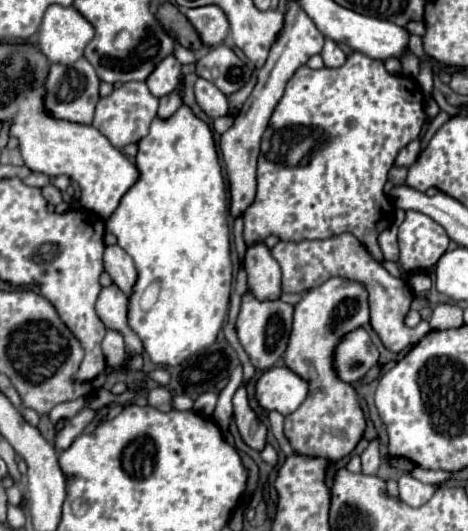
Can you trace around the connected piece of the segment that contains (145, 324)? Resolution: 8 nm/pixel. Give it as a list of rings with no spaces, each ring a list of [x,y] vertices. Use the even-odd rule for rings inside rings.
[[[186,104],[170,118],[156,118],[152,122],[148,136],[138,142],[136,166],[140,178],[122,196],[116,212],[106,220],[106,232],[118,238],[118,244],[132,256],[138,270],[136,284],[128,298],[128,326],[140,336],[144,352],[154,364],[176,366],[180,356],[192,356],[214,344],[228,316],[232,260],[226,222],[226,184],[212,130],[206,122],[196,118]],[[150,288],[156,288],[156,296],[150,300],[152,306],[142,306],[142,298],[148,298],[146,294]]]

